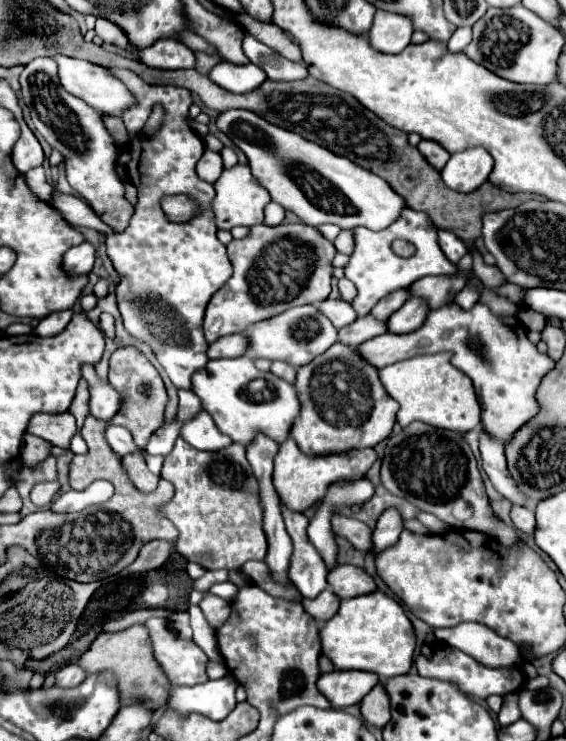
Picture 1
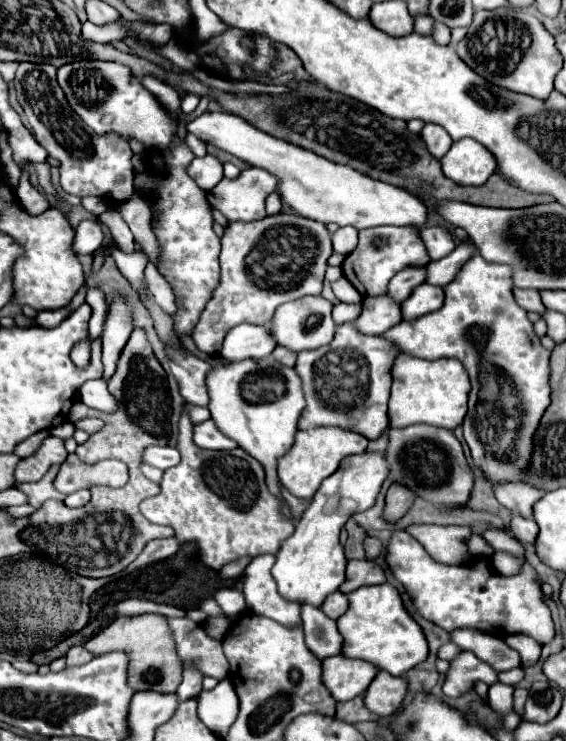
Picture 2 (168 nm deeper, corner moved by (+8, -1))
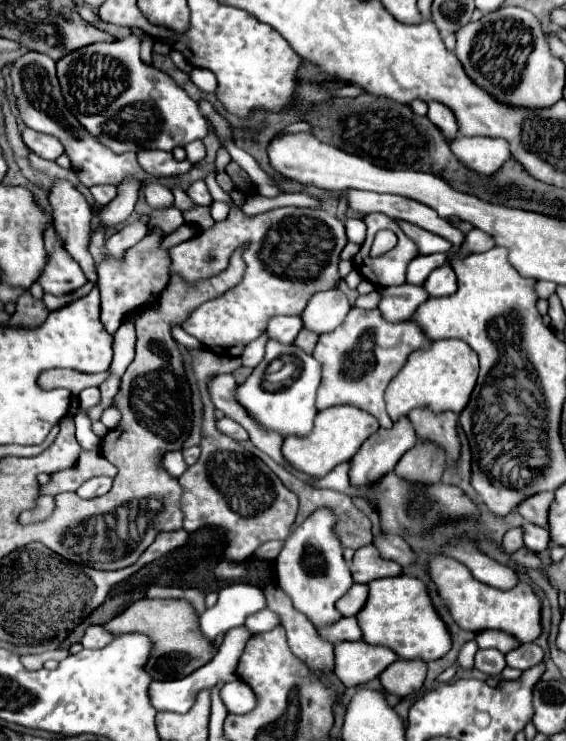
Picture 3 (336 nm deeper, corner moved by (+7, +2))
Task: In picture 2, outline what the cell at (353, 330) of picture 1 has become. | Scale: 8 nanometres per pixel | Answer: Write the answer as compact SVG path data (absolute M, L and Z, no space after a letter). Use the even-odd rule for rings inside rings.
M388 294L364 296L362 304L364 304L362 316L358 316L358 320L354 322L360 332L378 336L402 320L400 304L394 298L390 298Z

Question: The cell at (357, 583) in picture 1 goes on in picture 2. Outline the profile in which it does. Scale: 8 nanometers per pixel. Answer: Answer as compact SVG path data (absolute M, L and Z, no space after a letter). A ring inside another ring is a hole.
M350 560L346 570L346 584L342 584L340 590L350 594L360 586L372 586L384 582L386 582L384 568L374 560Z

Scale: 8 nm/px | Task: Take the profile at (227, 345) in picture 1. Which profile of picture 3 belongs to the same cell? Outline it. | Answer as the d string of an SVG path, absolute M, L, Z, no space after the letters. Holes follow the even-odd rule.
M295 315L295 317L271 317L267 321L267 329L265 329L265 335L269 339L275 339L283 345L289 345L293 343L293 339L297 337L297 333L301 331L301 319Z

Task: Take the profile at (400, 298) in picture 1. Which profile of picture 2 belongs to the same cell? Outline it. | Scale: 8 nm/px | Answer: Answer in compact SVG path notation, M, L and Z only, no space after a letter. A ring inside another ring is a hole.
M426 266L424 268L404 268L390 280L388 294L394 296L394 300L404 302L416 286L420 286L426 280Z

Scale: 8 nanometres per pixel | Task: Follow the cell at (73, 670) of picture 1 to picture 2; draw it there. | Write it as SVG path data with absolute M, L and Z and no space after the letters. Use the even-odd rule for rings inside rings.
M78 644L78 646L74 646L74 648L70 648L70 652L66 654L66 666L78 666L78 664L86 664L86 662L90 662L94 656L82 646L82 644Z

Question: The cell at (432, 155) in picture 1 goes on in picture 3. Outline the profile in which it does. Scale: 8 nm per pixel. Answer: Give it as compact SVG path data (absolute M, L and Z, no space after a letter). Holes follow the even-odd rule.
M431 101L429 103L429 113L427 113L429 121L435 123L435 127L443 133L443 139L445 141L453 141L457 137L457 121L453 117L453 113L441 105L441 103L435 103Z

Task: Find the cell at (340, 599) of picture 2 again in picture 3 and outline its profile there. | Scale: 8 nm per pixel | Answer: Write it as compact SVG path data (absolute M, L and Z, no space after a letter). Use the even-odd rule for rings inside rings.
M355 583L339 601L337 601L337 609L343 617L353 617L367 601L367 585L359 585Z

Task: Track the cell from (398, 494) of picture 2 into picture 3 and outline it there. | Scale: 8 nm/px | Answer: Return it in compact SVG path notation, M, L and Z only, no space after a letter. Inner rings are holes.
M423 441L401 457L395 467L395 473L399 473L399 477L403 477L405 481L433 485L441 481L445 465L447 463L443 451L437 445Z

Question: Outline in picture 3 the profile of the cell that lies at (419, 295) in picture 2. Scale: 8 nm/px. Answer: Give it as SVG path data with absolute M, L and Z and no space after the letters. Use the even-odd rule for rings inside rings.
M443 265L435 269L423 283L423 289L429 293L429 297L447 297L455 293L457 283L455 283L455 273L451 265Z

